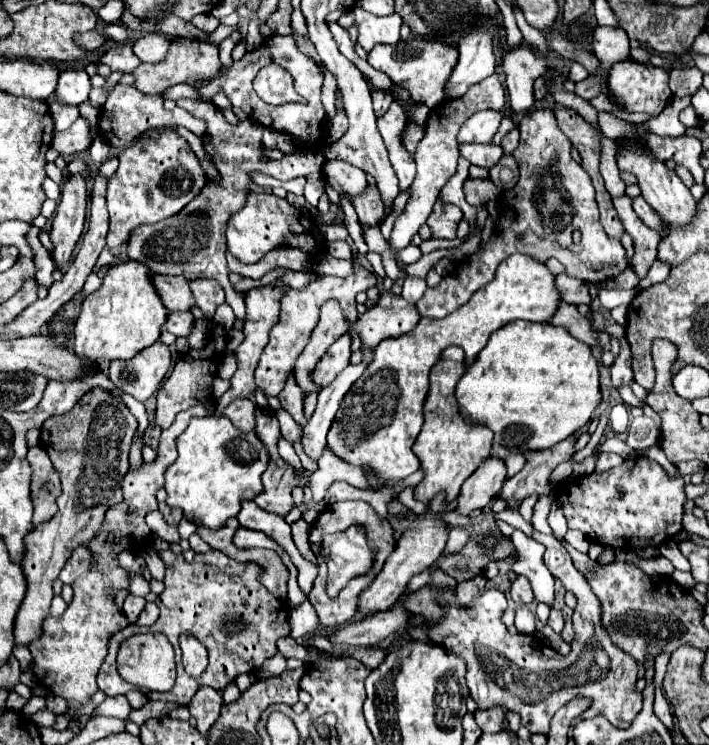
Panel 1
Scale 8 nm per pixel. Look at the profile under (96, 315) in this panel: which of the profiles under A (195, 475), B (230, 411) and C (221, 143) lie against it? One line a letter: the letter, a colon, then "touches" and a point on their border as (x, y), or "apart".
A: apart
B: apart
C: touches (143, 265)

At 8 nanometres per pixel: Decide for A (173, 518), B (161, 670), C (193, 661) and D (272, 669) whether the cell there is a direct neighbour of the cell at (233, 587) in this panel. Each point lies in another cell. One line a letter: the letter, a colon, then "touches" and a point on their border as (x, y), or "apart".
A: apart
B: touches (146, 687)
C: touches (181, 654)
D: touches (264, 662)

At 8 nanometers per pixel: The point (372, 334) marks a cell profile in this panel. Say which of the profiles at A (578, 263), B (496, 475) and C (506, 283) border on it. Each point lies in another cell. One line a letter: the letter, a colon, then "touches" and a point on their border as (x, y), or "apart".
A: touches (418, 310)
B: apart
C: touches (400, 335)

